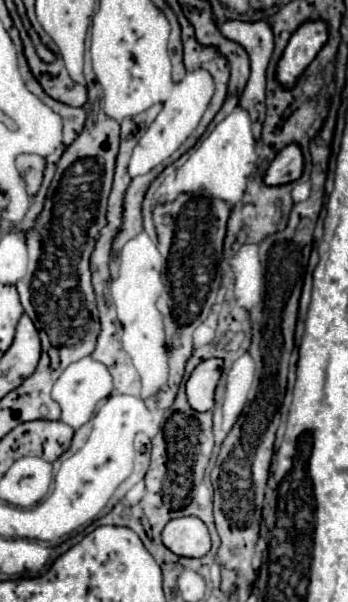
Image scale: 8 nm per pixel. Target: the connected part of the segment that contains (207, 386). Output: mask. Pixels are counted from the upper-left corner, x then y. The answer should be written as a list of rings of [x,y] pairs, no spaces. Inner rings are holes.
[[[207,359],[197,365],[187,379],[187,401],[195,411],[211,411],[213,409],[213,393],[221,375],[221,359]]]

